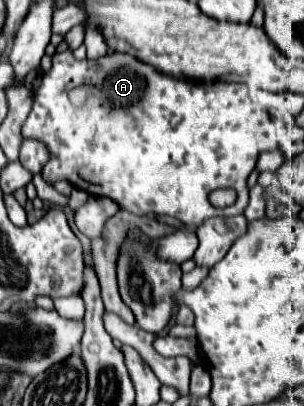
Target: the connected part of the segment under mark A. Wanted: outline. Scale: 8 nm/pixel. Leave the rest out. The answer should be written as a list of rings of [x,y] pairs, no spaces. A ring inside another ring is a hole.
[[[69,50],[55,54],[53,56],[53,68],[43,76],[43,82],[39,86],[39,90],[33,96],[33,110],[29,114],[29,118],[23,124],[23,136],[27,138],[37,138],[43,140],[51,152],[51,160],[49,164],[43,168],[43,178],[51,184],[55,180],[67,180],[73,186],[95,194],[95,196],[109,196],[113,198],[123,210],[137,214],[137,216],[145,216],[149,212],[155,214],[167,214],[173,216],[177,220],[181,220],[183,224],[191,224],[191,226],[199,226],[205,220],[209,220],[211,216],[237,216],[243,214],[247,200],[249,200],[249,190],[247,190],[247,176],[253,172],[255,162],[259,158],[259,152],[269,152],[277,148],[277,138],[273,132],[273,122],[267,116],[265,110],[261,110],[259,106],[255,106],[247,94],[247,86],[245,84],[235,84],[235,82],[197,82],[197,80],[177,80],[175,76],[163,74],[155,68],[151,68],[149,64],[143,64],[141,60],[135,60],[133,56],[127,54],[119,54],[119,52],[109,52],[107,56],[99,58],[99,60],[77,60]],[[217,188],[233,188],[237,192],[237,200],[233,206],[227,208],[215,208],[209,202],[209,194]]]

